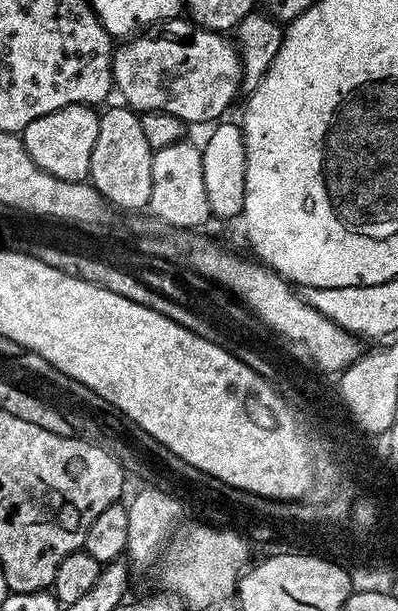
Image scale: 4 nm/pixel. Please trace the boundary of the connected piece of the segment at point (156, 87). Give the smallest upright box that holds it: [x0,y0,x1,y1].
[111,19,243,123]

